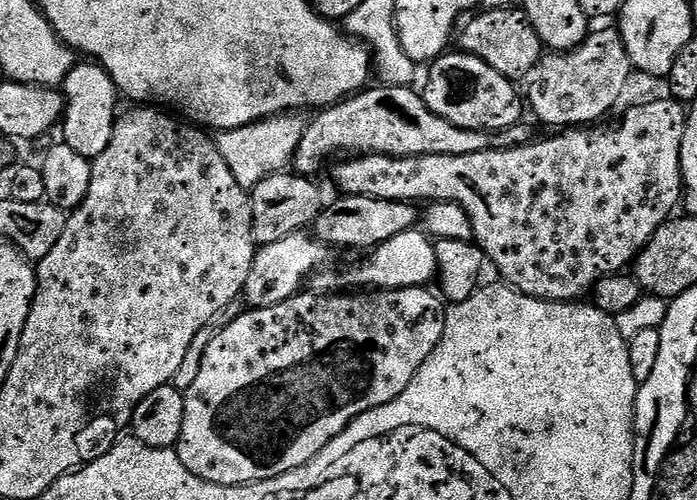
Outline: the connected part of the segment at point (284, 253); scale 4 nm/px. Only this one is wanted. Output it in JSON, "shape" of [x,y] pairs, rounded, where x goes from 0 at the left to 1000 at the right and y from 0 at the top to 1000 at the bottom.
{"shape":[[[440,462],[423,464],[399,484],[377,490],[359,532],[359,556],[353,556],[353,572],[347,586],[349,598],[352,602],[356,598],[354,614],[386,616],[426,590],[438,574],[443,554],[458,546],[469,530],[465,526],[469,524],[471,510],[473,510],[471,490]]]}

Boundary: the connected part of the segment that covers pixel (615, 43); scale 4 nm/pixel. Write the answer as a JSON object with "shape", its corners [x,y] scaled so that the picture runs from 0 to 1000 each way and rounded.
{"shape":[[[882,54],[867,56],[862,64],[849,60],[824,100],[775,114],[755,162],[755,208],[760,224],[792,260],[849,252],[865,242],[861,238],[888,204],[905,152],[910,152],[910,138],[888,62]]]}

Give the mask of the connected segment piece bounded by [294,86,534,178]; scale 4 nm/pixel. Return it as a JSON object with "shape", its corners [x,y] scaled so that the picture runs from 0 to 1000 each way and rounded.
{"shape":[[[529,172],[489,200],[486,208],[472,208],[469,216],[458,218],[449,232],[453,234],[438,246],[433,284],[428,284],[422,322],[423,342],[443,356],[455,350],[452,344],[469,324],[471,312],[667,312],[699,304],[702,298],[743,296],[759,286],[766,272],[752,244],[704,270],[651,252],[651,244],[628,236],[628,228],[623,228],[617,212],[611,212],[607,190],[595,174]]]}

